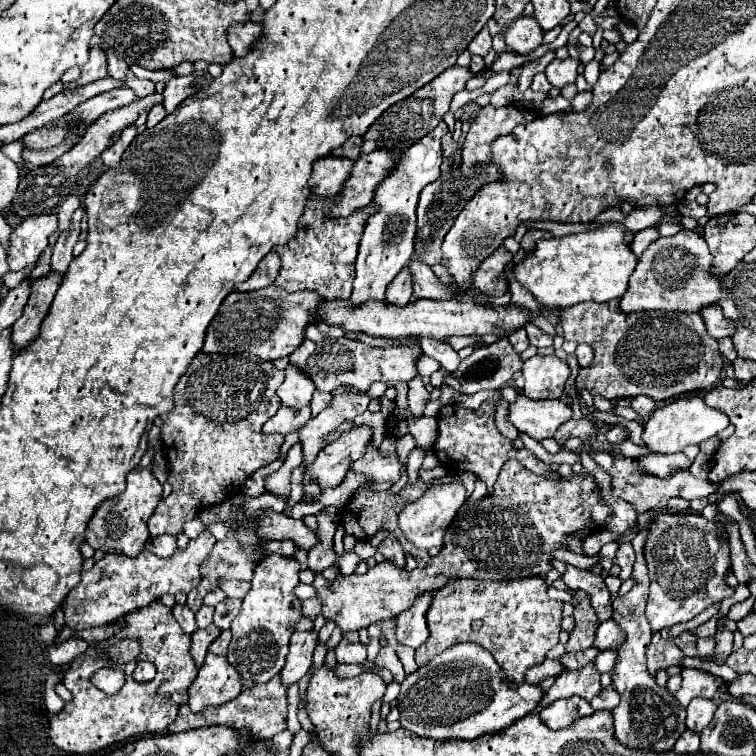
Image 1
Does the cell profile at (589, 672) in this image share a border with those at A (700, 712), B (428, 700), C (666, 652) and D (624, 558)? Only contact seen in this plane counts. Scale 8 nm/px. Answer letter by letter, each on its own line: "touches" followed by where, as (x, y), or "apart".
A: apart
B: touches (539, 702)
C: apart
D: apart

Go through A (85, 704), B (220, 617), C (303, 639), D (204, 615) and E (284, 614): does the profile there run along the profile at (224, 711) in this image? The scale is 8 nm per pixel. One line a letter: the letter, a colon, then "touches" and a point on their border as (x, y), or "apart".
A: touches (176, 716)
B: apart
C: touches (282, 681)
D: apart
E: touches (263, 682)

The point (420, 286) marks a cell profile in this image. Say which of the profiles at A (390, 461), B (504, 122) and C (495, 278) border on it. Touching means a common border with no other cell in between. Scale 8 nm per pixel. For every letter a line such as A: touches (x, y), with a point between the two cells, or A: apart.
A: apart
B: touches (422, 262)
C: apart

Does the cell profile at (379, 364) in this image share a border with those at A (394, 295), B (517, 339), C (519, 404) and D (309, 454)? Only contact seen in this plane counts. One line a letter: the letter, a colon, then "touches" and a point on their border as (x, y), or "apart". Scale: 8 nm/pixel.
A: apart
B: apart
C: apart
D: touches (338, 387)

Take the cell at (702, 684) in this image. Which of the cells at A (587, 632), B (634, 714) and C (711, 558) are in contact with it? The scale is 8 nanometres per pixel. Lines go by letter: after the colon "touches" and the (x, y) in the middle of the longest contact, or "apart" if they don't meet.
A: apart
B: touches (679, 702)
C: apart

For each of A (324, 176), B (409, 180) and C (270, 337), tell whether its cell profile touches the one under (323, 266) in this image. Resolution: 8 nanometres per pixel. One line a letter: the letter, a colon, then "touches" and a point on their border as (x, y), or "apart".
A: touches (321, 197)
B: touches (358, 246)
C: touches (299, 291)

